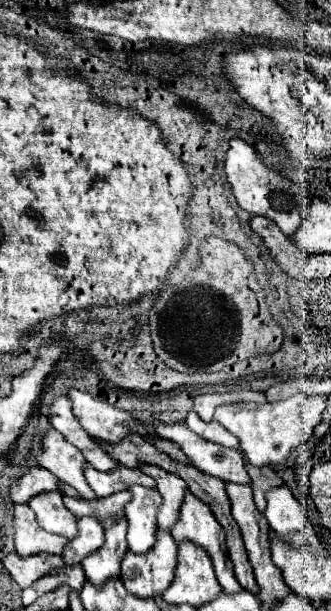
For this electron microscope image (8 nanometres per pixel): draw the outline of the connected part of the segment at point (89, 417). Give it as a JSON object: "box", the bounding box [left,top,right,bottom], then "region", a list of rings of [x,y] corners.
{"box":[67,389,139,443],"region":[[[69,389],[67,397],[73,403],[73,415],[77,415],[81,427],[89,433],[99,437],[107,443],[119,443],[125,435],[129,435],[127,423],[139,423],[129,413],[93,399],[89,393],[83,393],[79,389]]]}

